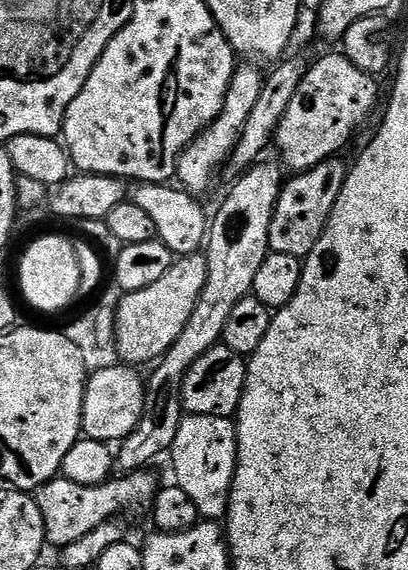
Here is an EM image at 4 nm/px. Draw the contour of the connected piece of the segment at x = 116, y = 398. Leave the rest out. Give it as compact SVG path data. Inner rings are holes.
M121 363L110 368L100 368L89 373L82 407L82 431L85 439L103 442L120 442L140 422L144 414L146 386L133 367Z

